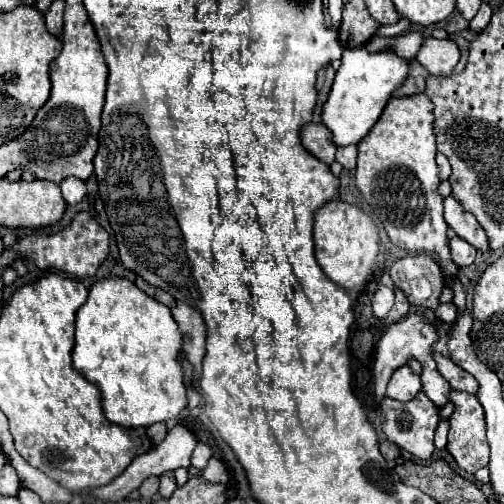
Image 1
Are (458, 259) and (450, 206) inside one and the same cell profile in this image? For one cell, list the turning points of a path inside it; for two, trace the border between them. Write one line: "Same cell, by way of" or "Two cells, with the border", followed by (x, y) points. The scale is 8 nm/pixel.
Two cells, with the border (457, 236), (461, 237), (464, 241), (470, 243), (470, 245), (472, 245), (472, 247), (474, 247), (474, 249), (477, 250), (478, 253)

